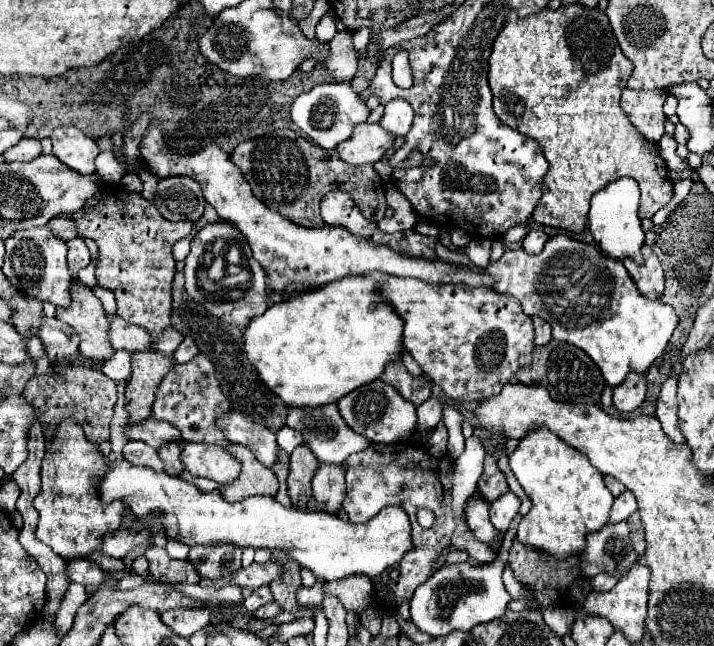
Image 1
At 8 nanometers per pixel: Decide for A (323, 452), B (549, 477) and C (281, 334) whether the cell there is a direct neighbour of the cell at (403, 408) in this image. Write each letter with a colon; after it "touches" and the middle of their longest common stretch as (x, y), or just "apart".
A: touches (351, 427)
B: apart
C: touches (357, 387)

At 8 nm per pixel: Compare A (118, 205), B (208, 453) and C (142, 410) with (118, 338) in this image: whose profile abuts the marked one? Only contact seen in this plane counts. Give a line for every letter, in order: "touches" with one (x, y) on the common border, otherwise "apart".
A: touches (136, 325)
B: apart
C: touches (141, 350)

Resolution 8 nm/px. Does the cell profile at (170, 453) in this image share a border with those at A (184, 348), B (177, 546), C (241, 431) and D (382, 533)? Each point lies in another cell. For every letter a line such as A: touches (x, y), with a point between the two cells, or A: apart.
A: apart
B: apart
C: apart
D: touches (169, 473)

